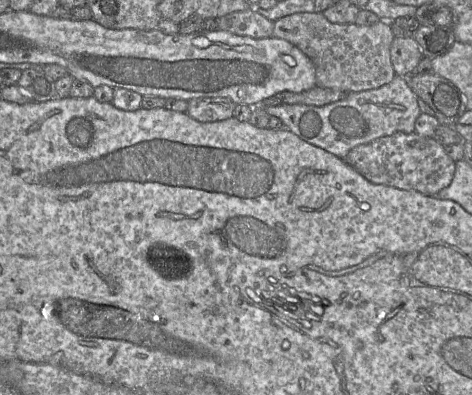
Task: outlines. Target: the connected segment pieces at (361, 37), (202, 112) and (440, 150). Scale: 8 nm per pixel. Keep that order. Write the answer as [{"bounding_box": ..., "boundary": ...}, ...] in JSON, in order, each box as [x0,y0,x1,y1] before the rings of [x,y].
[{"bounding_box":[273,12,396,92],"boundary":[[[301,12],[274,21],[273,37],[290,42],[309,57],[315,66],[318,87],[343,92],[360,92],[387,84],[396,75],[390,59],[390,47],[395,36],[390,23],[385,20],[379,20],[370,26],[359,26],[355,23],[337,24],[330,22],[321,12]]]},{"bounding_box":[187,97,236,122],"boundary":[[[203,97],[188,101],[187,114],[199,122],[215,122],[233,116],[236,104],[229,98]]]},{"bounding_box":[343,132,455,196],"boundary":[[[396,132],[356,146],[343,160],[372,183],[415,190],[427,196],[434,196],[447,187],[455,173],[455,162],[446,154],[444,146],[416,132]]]}]

